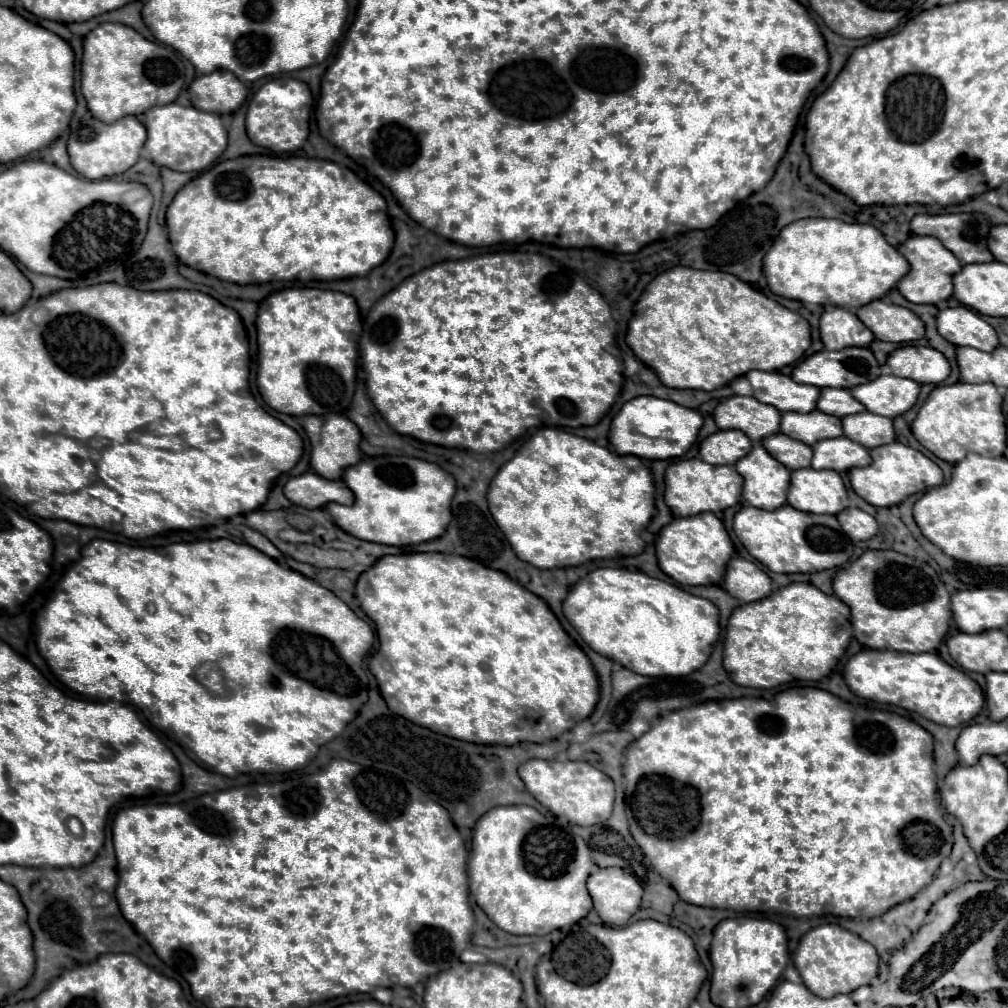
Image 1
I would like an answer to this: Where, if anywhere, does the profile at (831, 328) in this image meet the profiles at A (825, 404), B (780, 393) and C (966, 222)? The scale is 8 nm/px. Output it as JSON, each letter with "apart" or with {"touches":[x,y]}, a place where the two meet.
{"A":"apart","B":"apart","C":"apart"}

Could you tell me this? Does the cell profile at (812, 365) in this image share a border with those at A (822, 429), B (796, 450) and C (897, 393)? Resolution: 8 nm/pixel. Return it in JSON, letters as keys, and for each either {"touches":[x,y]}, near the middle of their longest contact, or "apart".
{"A":"apart","B":"apart","C":{"touches":[867,382]}}

